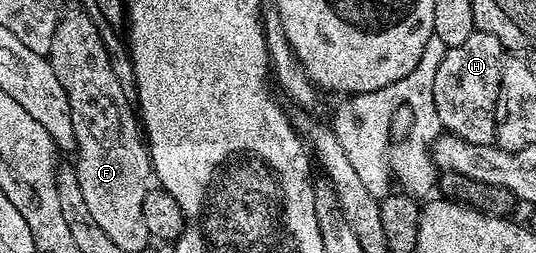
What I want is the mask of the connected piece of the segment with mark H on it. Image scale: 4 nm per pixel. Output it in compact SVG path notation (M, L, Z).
M478 30L469 34L461 46L448 48L433 78L433 102L442 127L450 135L474 144L495 143L495 107L504 59L502 42Z

